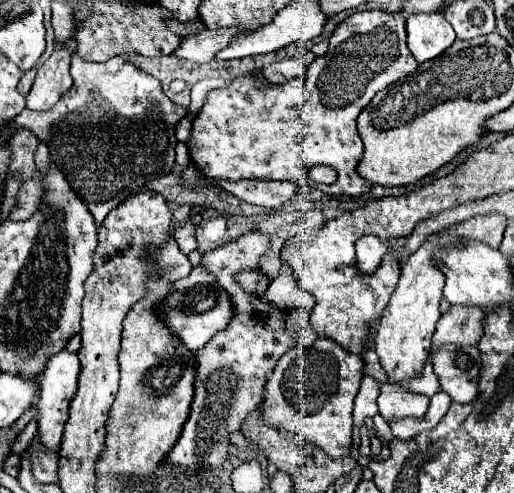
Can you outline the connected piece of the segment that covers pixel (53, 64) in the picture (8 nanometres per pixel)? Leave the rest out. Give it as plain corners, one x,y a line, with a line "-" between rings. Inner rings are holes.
56,45
54,53
38,67
34,85
26,95
26,107
34,111
46,111
54,101
60,99
64,91
72,87
72,77
68,73
72,51
66,45

